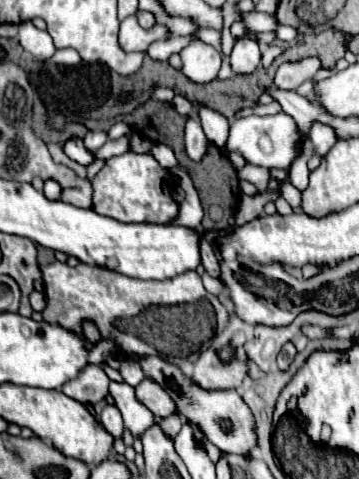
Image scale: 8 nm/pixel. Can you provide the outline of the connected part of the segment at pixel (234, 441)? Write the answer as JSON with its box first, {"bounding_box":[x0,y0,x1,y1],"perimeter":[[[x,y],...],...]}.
{"bounding_box":[139,357,257,461],"perimeter":[[[143,357],[143,359],[139,359],[139,365],[141,365],[145,377],[159,385],[163,385],[163,381],[167,377],[175,377],[175,381],[181,387],[181,393],[171,397],[171,399],[175,399],[175,411],[179,411],[179,415],[183,415],[187,419],[187,423],[191,423],[191,427],[195,427],[199,433],[203,433],[203,437],[209,443],[213,443],[221,453],[241,455],[245,461],[251,457],[251,451],[257,445],[255,417],[235,389],[203,391],[203,387],[195,387],[195,383],[191,383],[191,379],[183,371],[175,369],[171,363],[167,363],[165,359],[159,359],[159,357]]]}

